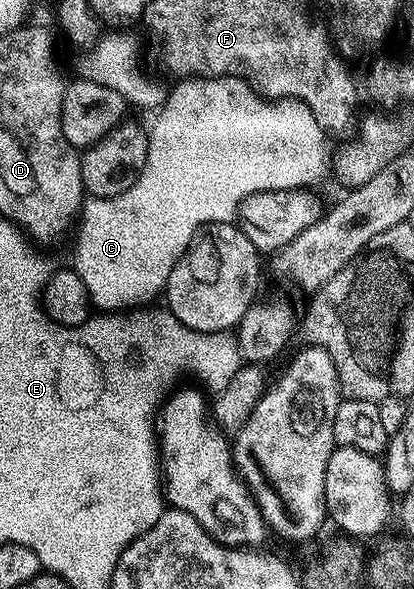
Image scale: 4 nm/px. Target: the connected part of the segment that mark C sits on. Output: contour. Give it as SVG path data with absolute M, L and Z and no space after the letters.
M193 77L191 79L180 80L175 83L176 87L169 89L167 91L167 98L159 109L155 111L152 126L148 130L148 151L146 152L146 164L142 168L142 172L138 176L138 180L134 180L134 184L130 184L130 188L126 188L126 192L122 192L118 196L113 198L92 198L90 204L85 205L80 211L80 216L78 219L78 230L80 226L80 236L76 240L76 263L74 263L74 269L76 275L82 280L82 284L86 284L88 289L88 296L91 305L95 307L97 311L100 312L124 312L127 311L127 306L140 306L143 302L148 302L151 300L155 294L163 295L165 293L168 281L170 280L170 272L174 272L176 267L176 261L182 257L188 251L189 246L192 244L192 239L196 237L197 234L201 233L205 228L210 226L215 226L218 222L232 222L233 219L237 217L240 213L240 205L242 204L244 198L254 194L256 192L266 192L267 190L294 190L305 185L304 181L307 178L314 178L323 174L324 169L329 169L330 166L330 150L328 154L328 141L330 141L329 135L324 131L323 128L318 124L318 120L314 120L314 112L310 112L310 108L302 101L297 98L277 98L275 100L269 101L269 99L256 93L253 87L249 86L248 83L244 82L240 78L198 78Z

